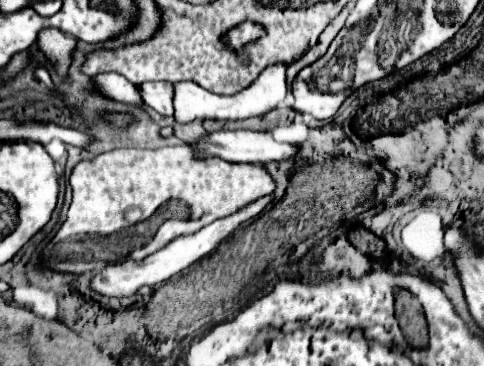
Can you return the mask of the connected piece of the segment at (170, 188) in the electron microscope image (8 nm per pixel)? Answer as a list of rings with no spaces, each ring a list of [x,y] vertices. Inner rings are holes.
[[[188,146],[160,148],[160,150],[138,150],[138,148],[118,148],[112,152],[104,152],[94,160],[78,162],[72,176],[72,204],[68,210],[68,218],[54,236],[54,240],[44,248],[42,260],[48,268],[62,272],[64,266],[86,266],[82,262],[98,262],[92,260],[92,252],[86,246],[80,246],[80,236],[112,236],[124,232],[130,226],[140,226],[140,222],[148,220],[158,208],[162,208],[168,200],[180,200],[188,206],[186,218],[168,218],[164,220],[154,234],[138,238],[138,244],[146,240],[140,248],[136,248],[136,238],[132,238],[132,252],[126,258],[142,260],[144,256],[156,252],[164,244],[170,242],[172,236],[190,234],[206,224],[226,218],[232,212],[252,204],[260,196],[274,192],[274,180],[266,172],[262,164],[232,164],[222,158],[194,158]]]

